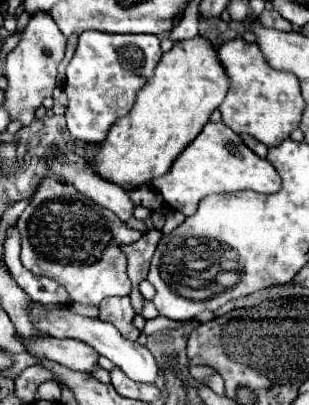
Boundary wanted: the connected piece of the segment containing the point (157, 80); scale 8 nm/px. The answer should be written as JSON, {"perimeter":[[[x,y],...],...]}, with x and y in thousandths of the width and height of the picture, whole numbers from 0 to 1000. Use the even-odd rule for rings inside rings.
{"perimeter":[[[631,86],[625,96],[566,101],[560,121],[528,131],[489,200],[450,225],[443,249],[417,274],[417,284],[385,294],[359,314],[340,353],[327,353],[327,368],[307,388],[314,398],[307,422],[366,452],[385,452],[398,467],[430,467],[443,457],[482,452],[495,437],[534,432],[560,393],[599,368],[599,358],[612,358],[650,328],[650,319],[676,299],[676,284],[728,244],[735,220],[741,220],[741,190],[728,190],[728,170],[715,151],[702,151],[702,121],[670,91]]]}

